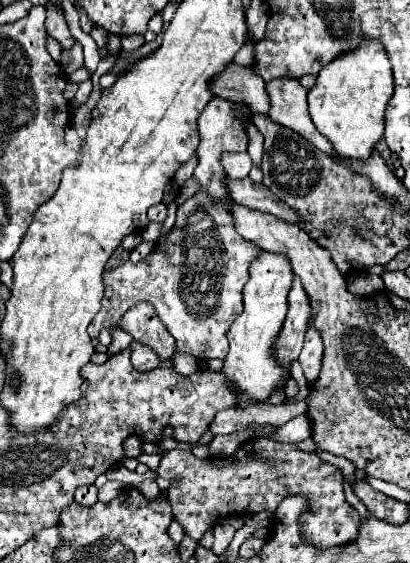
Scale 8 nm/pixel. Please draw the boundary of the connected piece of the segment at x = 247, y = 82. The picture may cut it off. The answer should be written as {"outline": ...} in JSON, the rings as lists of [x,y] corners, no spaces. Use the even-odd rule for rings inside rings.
{"outline":[[[228,65],[216,81],[210,83],[210,89],[216,97],[224,97],[234,103],[248,107],[252,115],[268,115],[270,97],[266,93],[264,79],[254,71],[254,67]]]}

